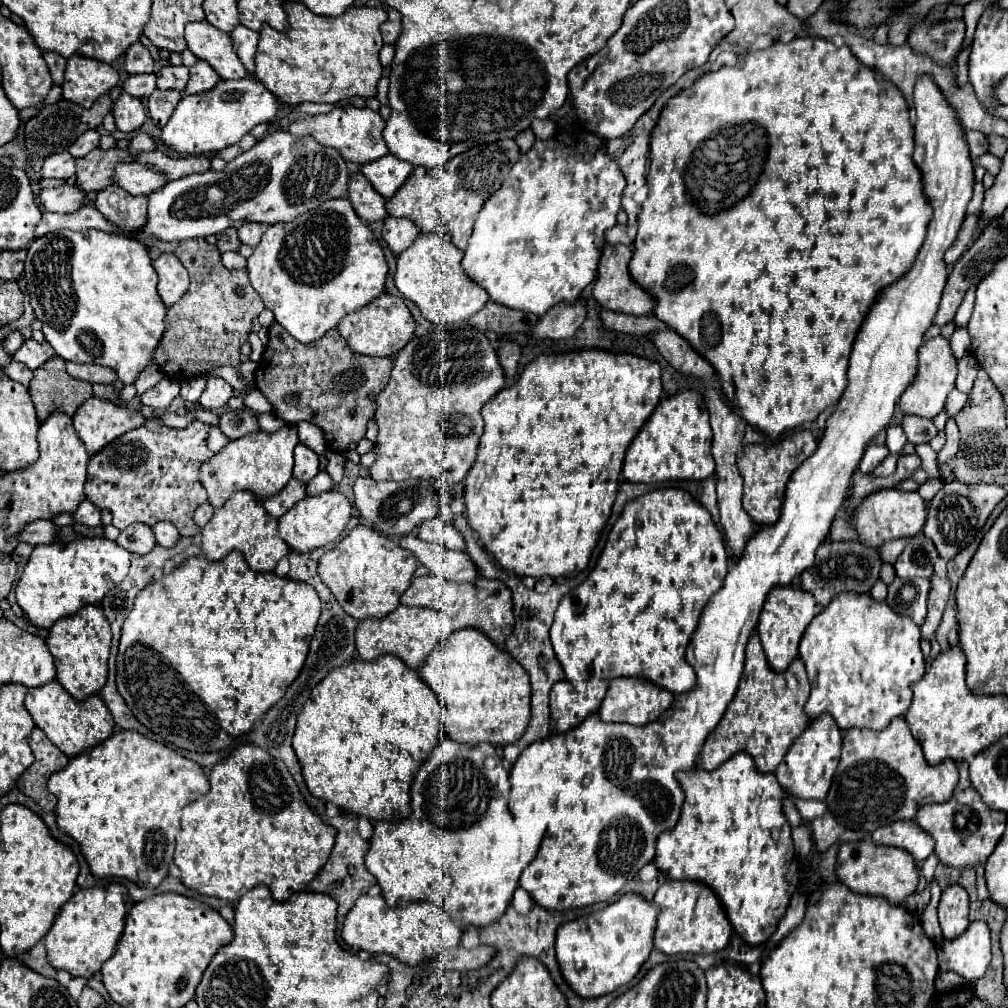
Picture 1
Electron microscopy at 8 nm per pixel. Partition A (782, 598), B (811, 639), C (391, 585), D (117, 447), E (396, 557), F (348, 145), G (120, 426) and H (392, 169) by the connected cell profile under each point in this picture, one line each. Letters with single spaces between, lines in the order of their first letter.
A
B
C E
D
F
G
H

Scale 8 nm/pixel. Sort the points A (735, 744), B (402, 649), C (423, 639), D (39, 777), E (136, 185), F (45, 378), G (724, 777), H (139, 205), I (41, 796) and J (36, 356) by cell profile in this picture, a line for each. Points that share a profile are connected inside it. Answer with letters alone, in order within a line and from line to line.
A
B C
D I
E
F
G
H
J

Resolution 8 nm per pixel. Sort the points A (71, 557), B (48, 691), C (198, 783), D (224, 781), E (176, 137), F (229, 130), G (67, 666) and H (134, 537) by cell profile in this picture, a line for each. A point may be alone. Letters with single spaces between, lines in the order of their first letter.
A
B
C
D
E F
G
H

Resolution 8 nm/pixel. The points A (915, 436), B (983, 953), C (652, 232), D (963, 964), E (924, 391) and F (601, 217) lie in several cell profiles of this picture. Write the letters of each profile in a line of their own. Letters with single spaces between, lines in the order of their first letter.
A
B D
C
E
F

